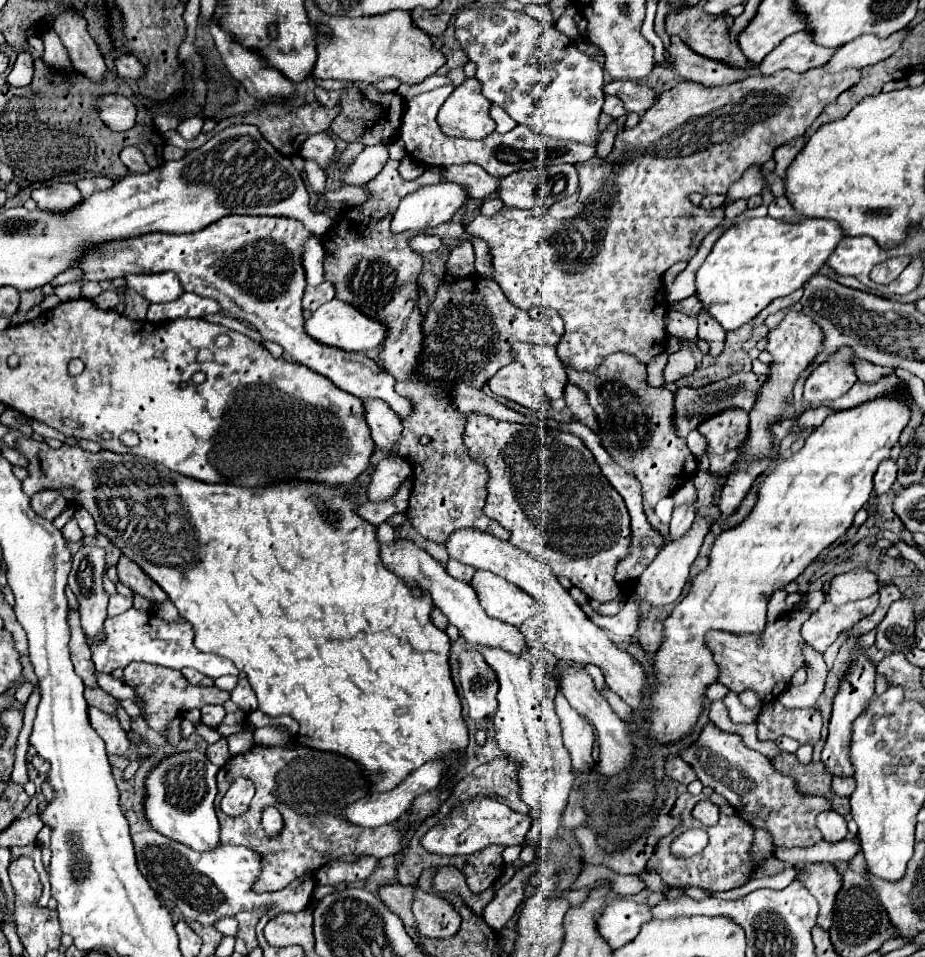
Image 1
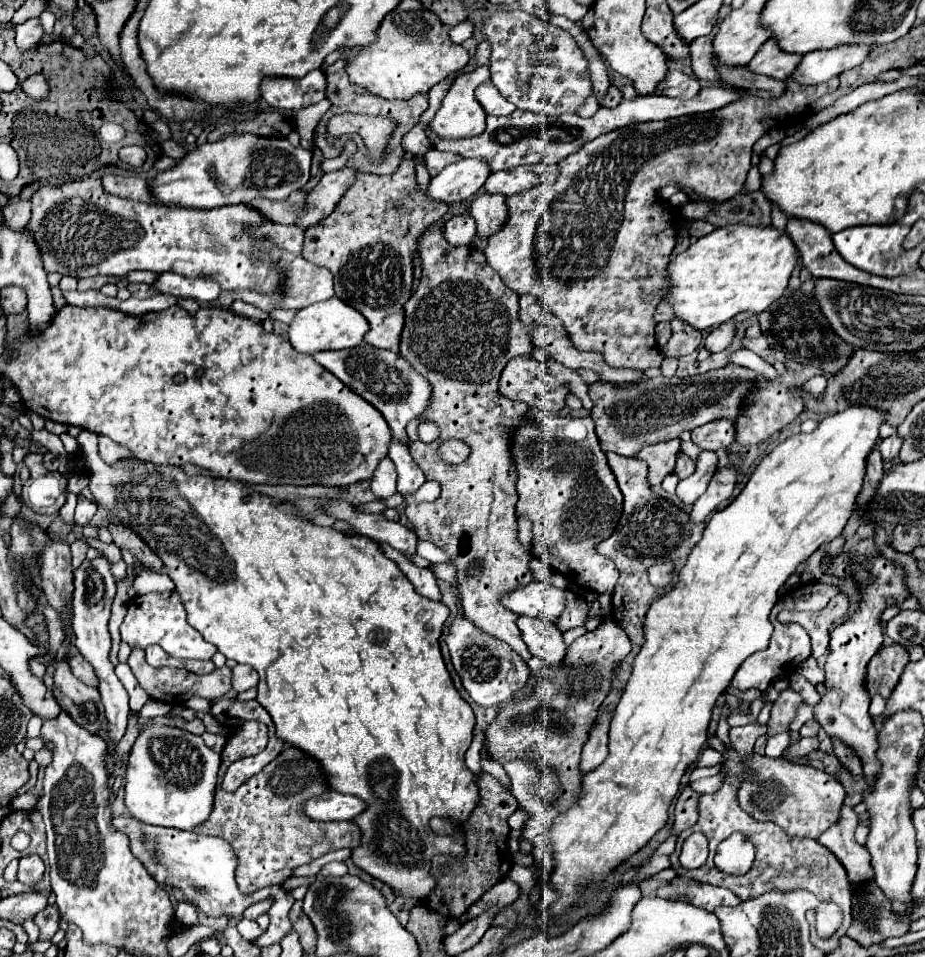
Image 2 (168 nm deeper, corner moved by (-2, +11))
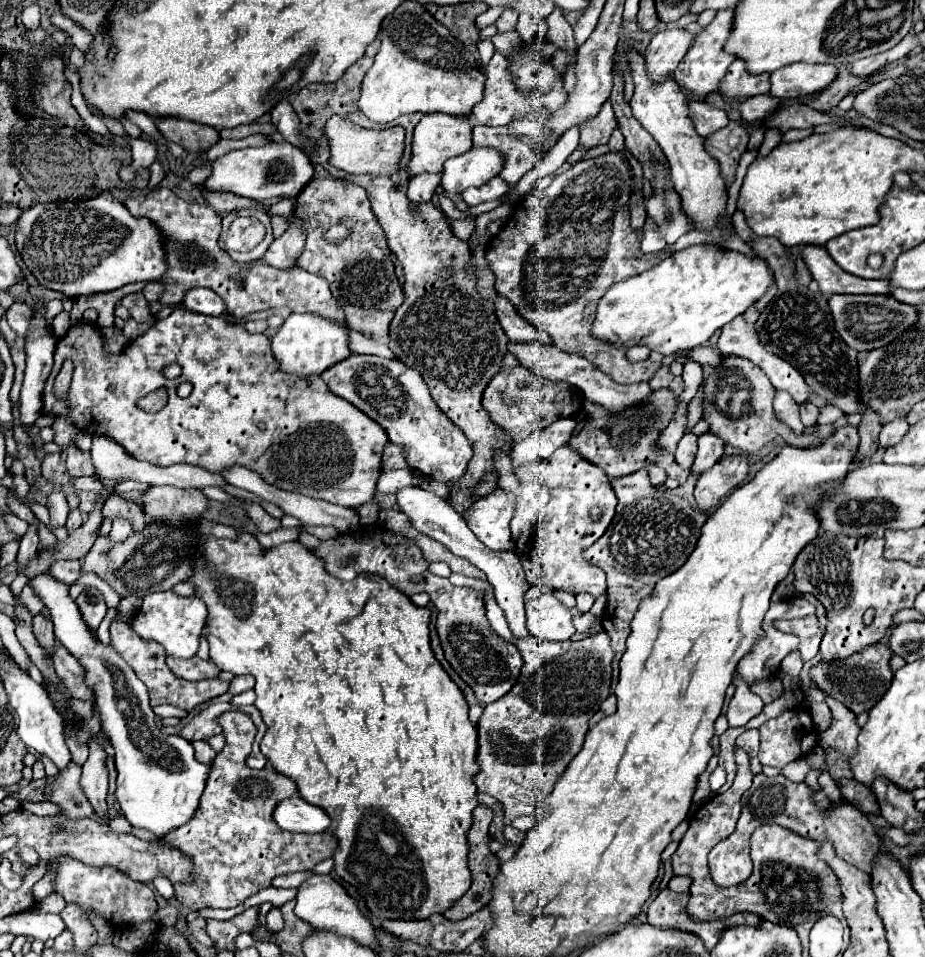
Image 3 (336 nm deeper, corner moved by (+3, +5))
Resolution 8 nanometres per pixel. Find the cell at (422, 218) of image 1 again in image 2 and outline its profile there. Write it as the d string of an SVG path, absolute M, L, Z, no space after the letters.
M462 159L444 167L436 177L428 183L428 199L440 203L456 203L470 199L486 181L490 169L486 169L484 161L478 159Z

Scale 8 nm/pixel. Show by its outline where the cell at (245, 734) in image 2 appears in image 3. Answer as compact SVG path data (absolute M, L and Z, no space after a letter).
M237 709L217 717L223 727L225 747L211 763L199 807L185 825L161 837L161 843L177 847L193 863L193 881L179 883L175 889L175 899L189 909L237 907L263 887L269 887L273 877L309 871L319 861L329 859L337 845L327 833L287 833L273 823L273 807L281 799L297 795L297 785L277 771L255 771L245 765L251 743L249 719L247 713Z

